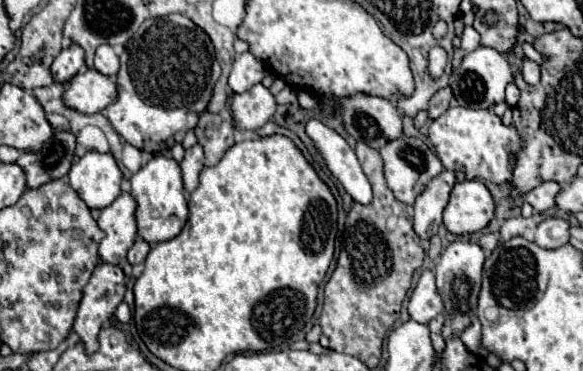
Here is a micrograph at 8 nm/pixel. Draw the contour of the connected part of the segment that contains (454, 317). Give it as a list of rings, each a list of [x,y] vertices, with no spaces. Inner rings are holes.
[[[452,242],[442,254],[434,268],[436,274],[436,286],[444,300],[444,328],[442,336],[462,336],[462,332],[476,320],[476,308],[478,308],[478,294],[480,294],[480,282],[482,282],[482,264],[484,264],[484,252],[474,242]]]

